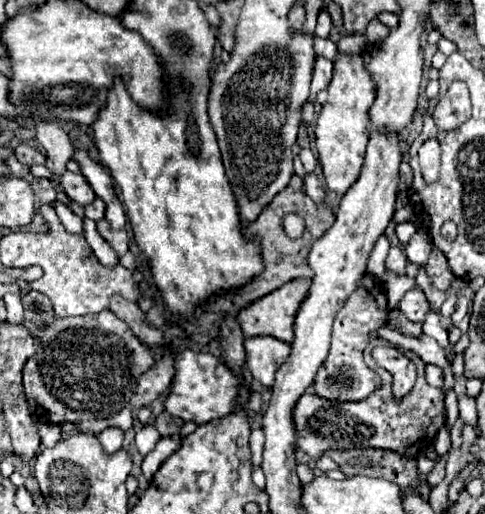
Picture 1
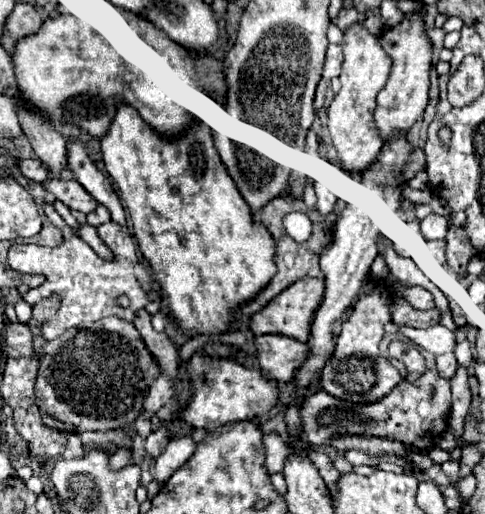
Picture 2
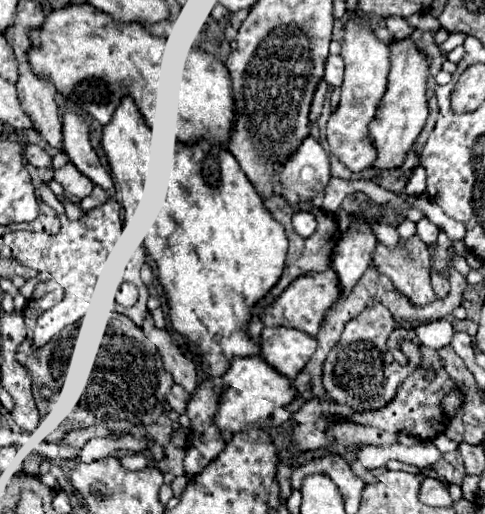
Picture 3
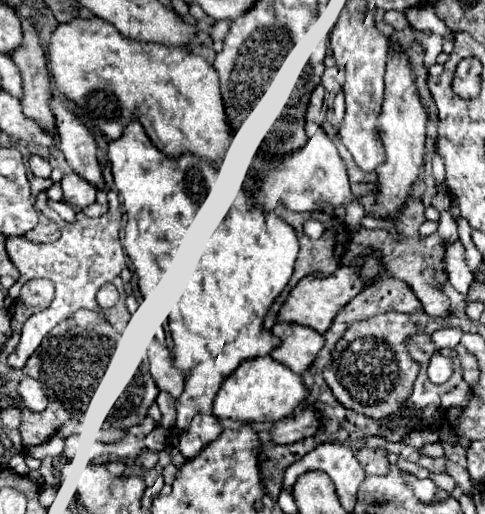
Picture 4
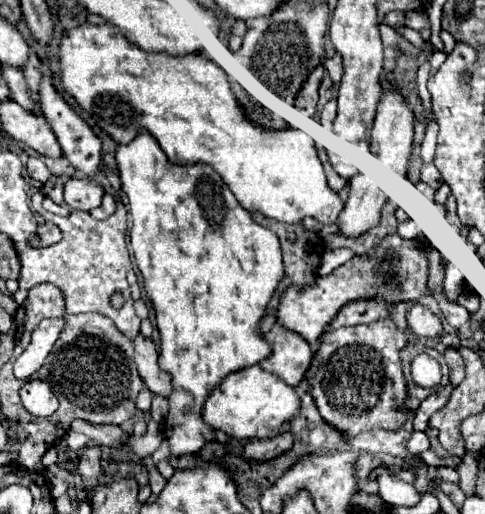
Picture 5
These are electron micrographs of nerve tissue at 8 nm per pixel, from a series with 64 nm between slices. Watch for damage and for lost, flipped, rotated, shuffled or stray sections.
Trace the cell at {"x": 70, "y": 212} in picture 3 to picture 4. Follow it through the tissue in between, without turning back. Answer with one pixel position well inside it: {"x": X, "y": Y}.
{"x": 66, "y": 212}

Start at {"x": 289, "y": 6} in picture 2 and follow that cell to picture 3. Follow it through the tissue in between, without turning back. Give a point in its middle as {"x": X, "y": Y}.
{"x": 280, "y": 57}

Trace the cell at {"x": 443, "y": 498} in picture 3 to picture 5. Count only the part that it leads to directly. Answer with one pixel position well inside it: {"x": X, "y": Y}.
{"x": 398, "y": 493}

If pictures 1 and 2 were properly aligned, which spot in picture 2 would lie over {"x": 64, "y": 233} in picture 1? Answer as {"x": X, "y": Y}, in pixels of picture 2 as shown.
{"x": 70, "y": 241}

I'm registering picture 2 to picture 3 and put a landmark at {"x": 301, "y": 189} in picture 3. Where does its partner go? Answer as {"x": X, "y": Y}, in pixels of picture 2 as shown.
{"x": 291, "y": 196}

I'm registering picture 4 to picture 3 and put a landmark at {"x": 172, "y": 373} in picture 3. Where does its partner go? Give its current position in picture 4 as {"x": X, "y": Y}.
{"x": 163, "y": 377}

